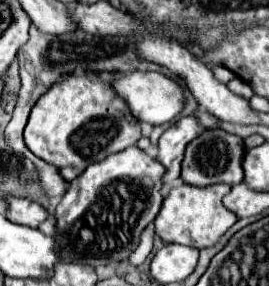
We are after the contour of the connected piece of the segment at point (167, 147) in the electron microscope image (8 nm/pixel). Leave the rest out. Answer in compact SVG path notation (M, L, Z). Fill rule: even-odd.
M190 115L190 117L180 117L168 131L162 133L158 141L158 157L156 161L166 167L166 173L162 177L162 185L168 191L170 183L180 177L180 163L184 157L186 145L196 139L204 127Z

